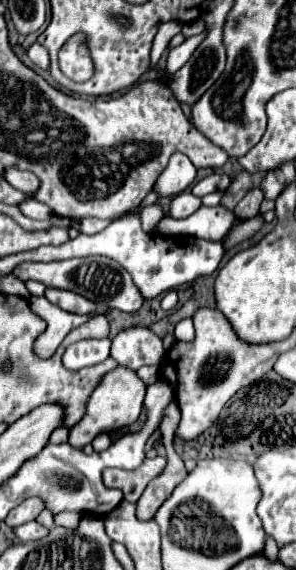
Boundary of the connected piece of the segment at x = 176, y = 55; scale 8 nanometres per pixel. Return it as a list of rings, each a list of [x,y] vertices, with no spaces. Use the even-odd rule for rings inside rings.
[[[207,29],[195,37],[187,37],[179,47],[169,51],[169,59],[167,59],[167,73],[169,75],[185,65],[185,61],[191,57],[191,53],[197,49],[197,45],[205,39],[205,35],[207,35]]]

